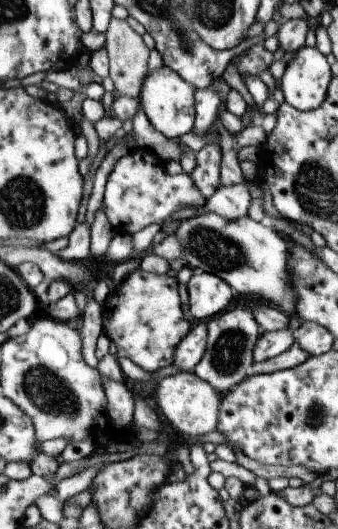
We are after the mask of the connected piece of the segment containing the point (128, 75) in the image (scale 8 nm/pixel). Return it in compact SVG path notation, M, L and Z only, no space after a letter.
M110 18L107 29L104 31L104 49L109 59L109 75L114 90L119 95L138 101L138 95L143 78L148 74L147 58L149 51L143 44L141 36L138 36L127 25L126 20Z

